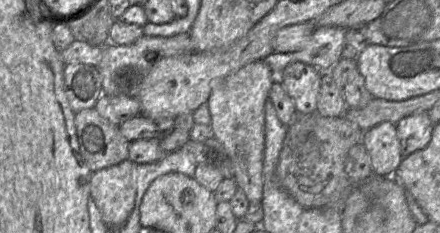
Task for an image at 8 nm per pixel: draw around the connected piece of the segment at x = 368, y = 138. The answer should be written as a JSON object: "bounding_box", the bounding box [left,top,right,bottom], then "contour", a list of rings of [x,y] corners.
{"bounding_box":[362,122,402,176],"contour":[[[383,122],[364,131],[362,142],[369,155],[373,174],[392,176],[402,160],[396,124]]]}

